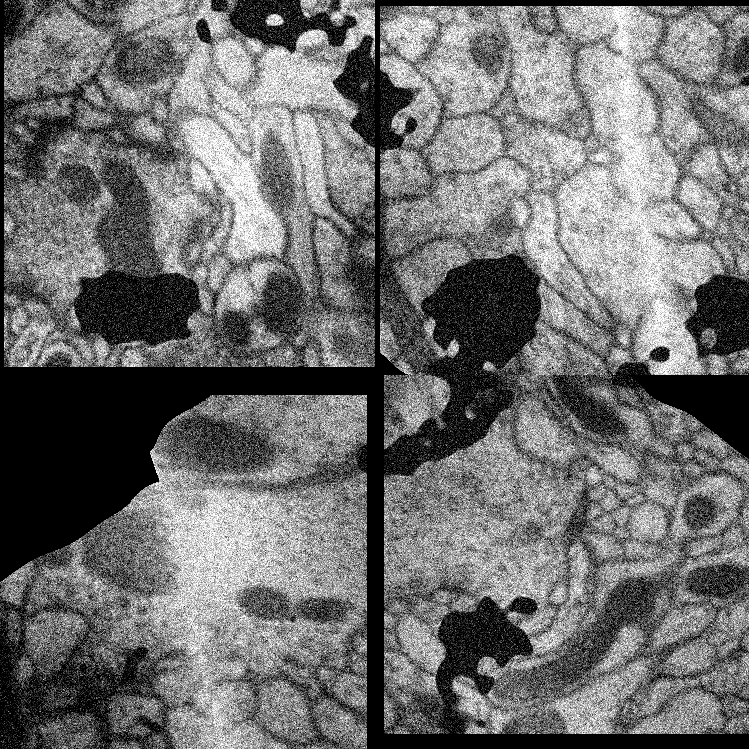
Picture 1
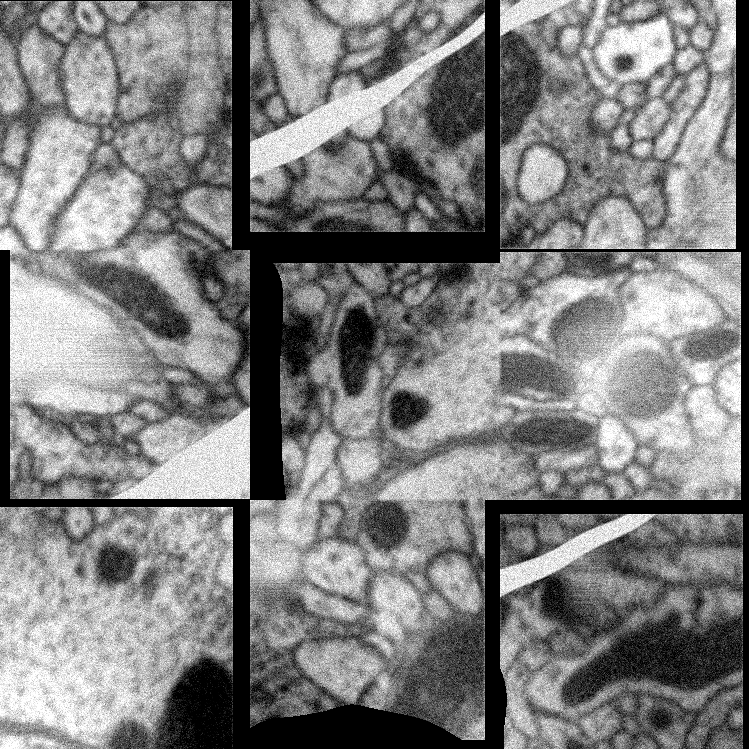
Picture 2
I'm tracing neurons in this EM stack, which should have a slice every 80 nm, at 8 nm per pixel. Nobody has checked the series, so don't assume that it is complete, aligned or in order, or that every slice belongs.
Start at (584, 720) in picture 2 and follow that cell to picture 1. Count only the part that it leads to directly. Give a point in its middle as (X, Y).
(648, 521)

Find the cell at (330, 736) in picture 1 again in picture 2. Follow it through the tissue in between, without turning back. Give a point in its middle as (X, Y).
(709, 419)

